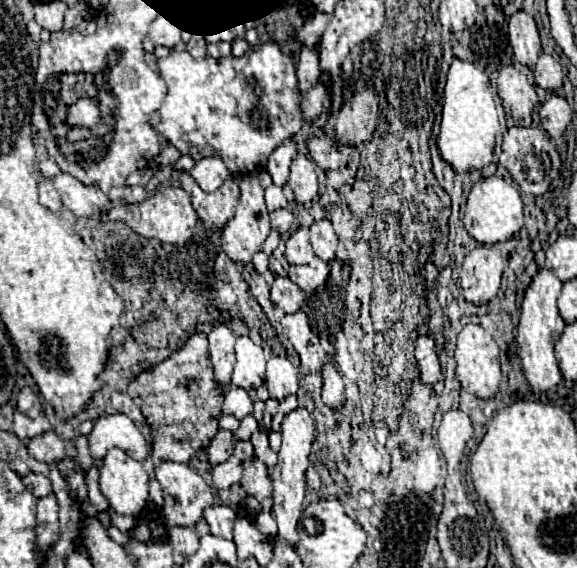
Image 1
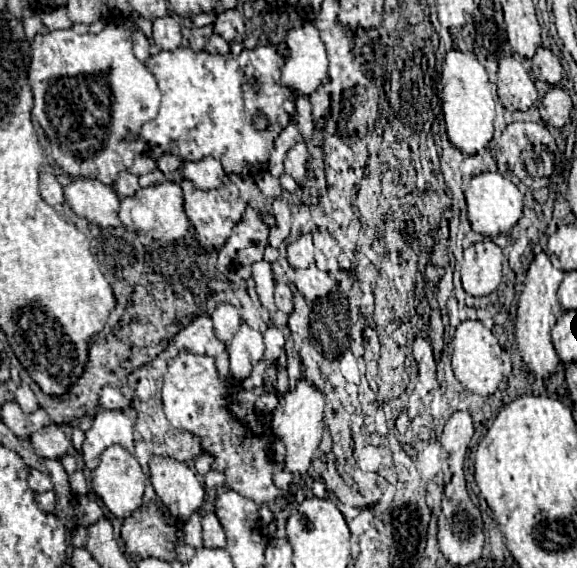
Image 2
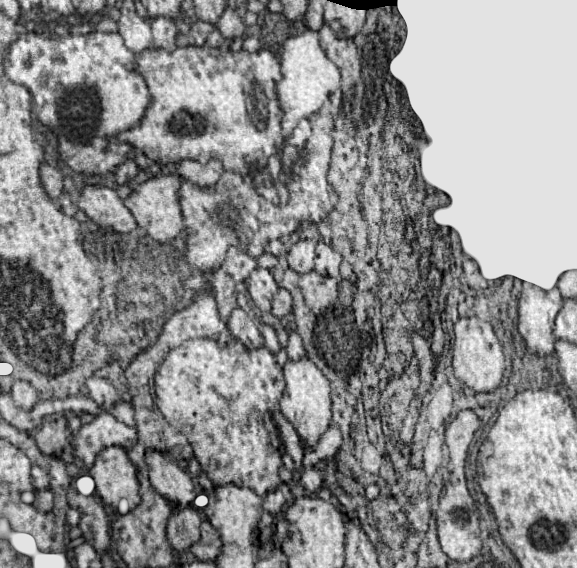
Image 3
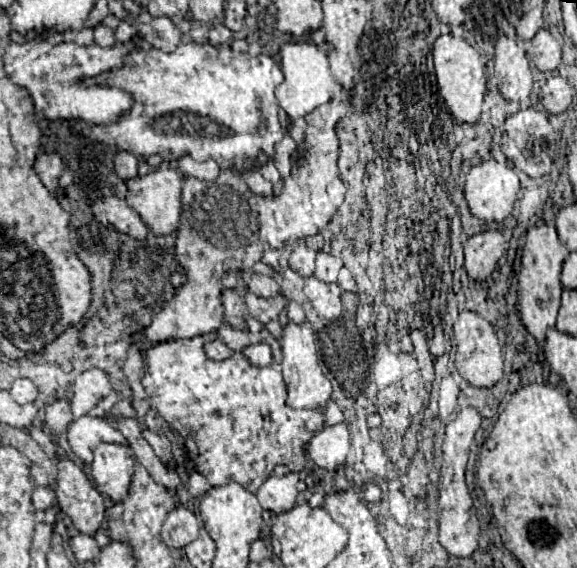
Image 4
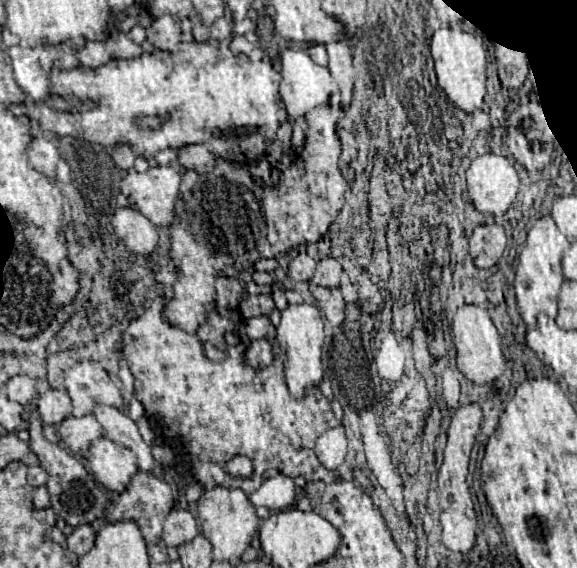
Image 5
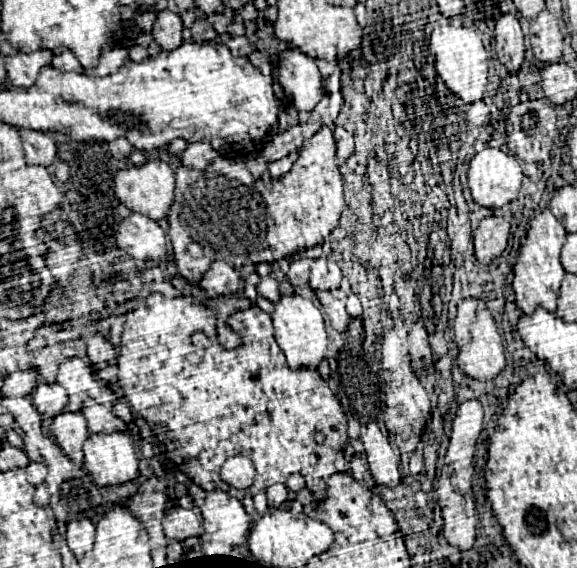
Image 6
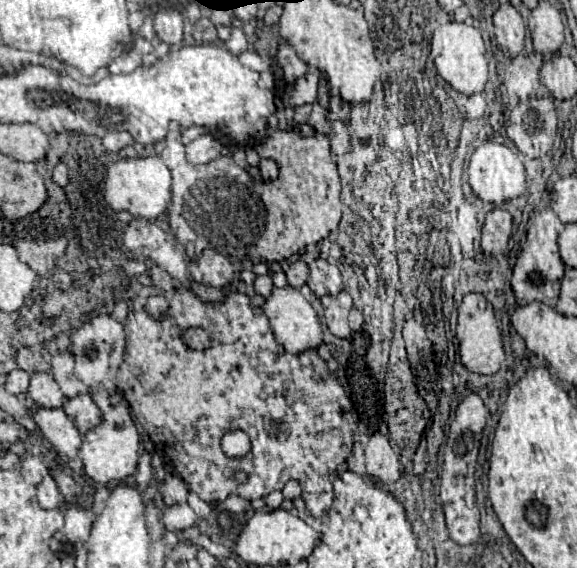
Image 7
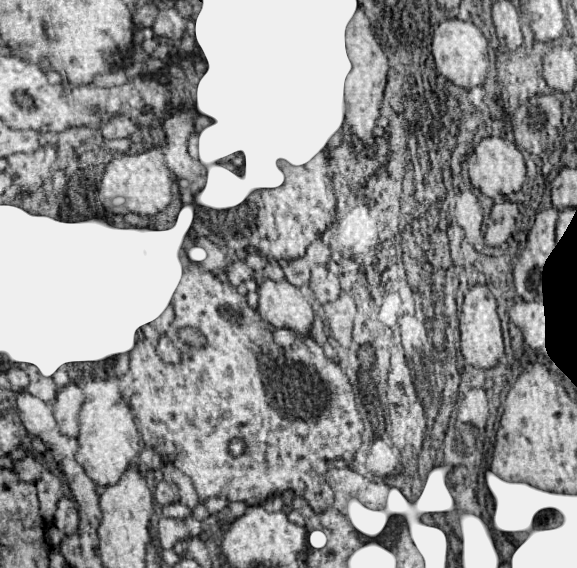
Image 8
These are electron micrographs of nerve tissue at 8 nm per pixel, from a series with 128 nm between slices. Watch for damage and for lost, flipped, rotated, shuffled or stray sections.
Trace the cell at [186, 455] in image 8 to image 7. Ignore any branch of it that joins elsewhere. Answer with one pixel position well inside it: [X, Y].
[301, 425]

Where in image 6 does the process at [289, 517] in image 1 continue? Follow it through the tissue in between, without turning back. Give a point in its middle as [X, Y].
[300, 331]

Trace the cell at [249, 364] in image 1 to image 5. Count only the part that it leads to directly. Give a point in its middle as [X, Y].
[229, 291]

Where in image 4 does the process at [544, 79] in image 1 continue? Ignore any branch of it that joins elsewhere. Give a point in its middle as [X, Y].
[546, 51]

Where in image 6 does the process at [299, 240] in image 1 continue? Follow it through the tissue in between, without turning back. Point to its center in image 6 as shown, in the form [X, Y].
[299, 271]

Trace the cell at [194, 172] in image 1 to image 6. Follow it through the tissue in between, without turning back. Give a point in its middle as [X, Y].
[198, 156]

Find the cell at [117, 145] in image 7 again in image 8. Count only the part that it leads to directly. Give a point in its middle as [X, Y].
[120, 127]

